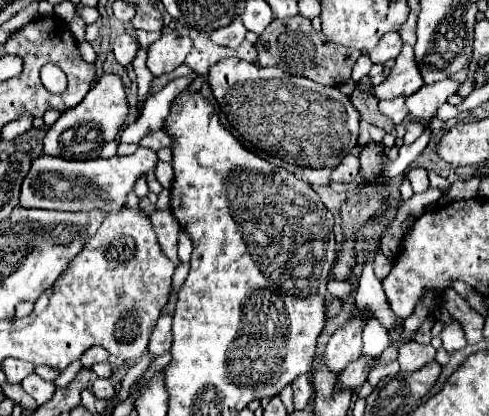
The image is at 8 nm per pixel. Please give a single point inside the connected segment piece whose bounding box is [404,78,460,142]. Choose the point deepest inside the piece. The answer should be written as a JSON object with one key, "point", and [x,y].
{"point":[422,105]}

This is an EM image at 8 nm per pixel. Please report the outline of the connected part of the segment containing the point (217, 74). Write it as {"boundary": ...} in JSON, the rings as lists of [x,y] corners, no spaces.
{"boundary":[[[226,58],[214,64],[208,82],[214,90],[214,98],[218,100],[222,114],[226,114],[238,134],[242,134],[248,142],[266,154],[280,156],[284,162],[310,168],[334,168],[358,142],[360,114],[336,86],[320,86],[308,78],[284,74],[280,68],[262,68],[238,58]]]}

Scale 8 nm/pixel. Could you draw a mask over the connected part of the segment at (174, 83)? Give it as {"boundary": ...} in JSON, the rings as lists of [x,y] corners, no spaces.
{"boundary":[[[190,74],[190,76],[184,76],[184,78],[176,78],[176,80],[170,80],[160,92],[156,92],[154,96],[148,96],[146,102],[144,102],[144,108],[142,108],[142,116],[126,126],[120,134],[120,142],[126,142],[126,144],[136,144],[140,142],[142,136],[146,136],[148,132],[152,130],[160,130],[162,124],[164,124],[164,118],[168,116],[170,112],[170,104],[172,100],[180,94],[180,90],[184,90],[188,86],[188,82],[192,82],[198,74]]]}

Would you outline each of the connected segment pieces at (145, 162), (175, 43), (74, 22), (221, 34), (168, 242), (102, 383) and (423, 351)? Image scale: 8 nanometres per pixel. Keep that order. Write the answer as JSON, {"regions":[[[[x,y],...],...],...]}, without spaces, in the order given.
{"regions":[[[[138,148],[132,156],[114,158],[94,158],[94,160],[64,160],[54,156],[40,156],[32,162],[28,176],[24,178],[20,192],[22,208],[44,208],[44,210],[68,210],[68,212],[88,212],[92,208],[102,208],[106,212],[120,210],[126,202],[130,190],[134,190],[136,178],[142,172],[156,168],[158,156],[152,148]]],[[[186,28],[162,34],[162,38],[150,46],[146,66],[154,76],[168,74],[184,62],[190,48],[192,48],[192,40]]],[[[76,14],[69,22],[69,26],[74,38],[78,40],[78,42],[82,42],[82,40],[84,40],[84,34],[86,34],[86,24],[84,24],[84,20]]],[[[234,20],[230,22],[228,26],[220,28],[220,30],[214,30],[208,34],[212,38],[212,42],[216,42],[218,46],[228,46],[228,48],[238,48],[246,36],[246,30],[244,30],[244,24],[240,20]]],[[[154,210],[152,214],[152,224],[154,224],[154,230],[158,234],[158,242],[162,246],[162,252],[174,262],[174,264],[180,264],[178,262],[178,256],[176,256],[176,244],[178,244],[178,232],[180,232],[180,224],[176,222],[172,210]]],[[[96,378],[94,384],[92,384],[92,392],[96,394],[96,398],[102,398],[102,400],[108,400],[114,396],[114,386],[110,382],[110,378]]],[[[408,342],[398,350],[398,362],[402,370],[418,370],[426,366],[428,362],[434,360],[436,348],[432,344],[418,344],[418,342]]]]}

